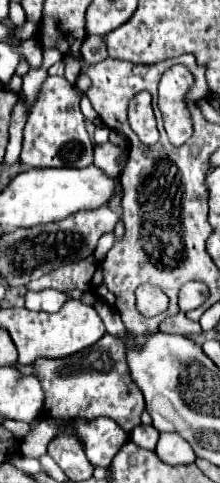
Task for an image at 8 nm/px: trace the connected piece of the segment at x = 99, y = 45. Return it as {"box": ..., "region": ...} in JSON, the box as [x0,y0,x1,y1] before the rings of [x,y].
{"box":[83,35,107,61],"region":[[[89,35],[85,39],[83,57],[87,57],[87,61],[103,61],[107,57],[107,43],[101,35]]]}

